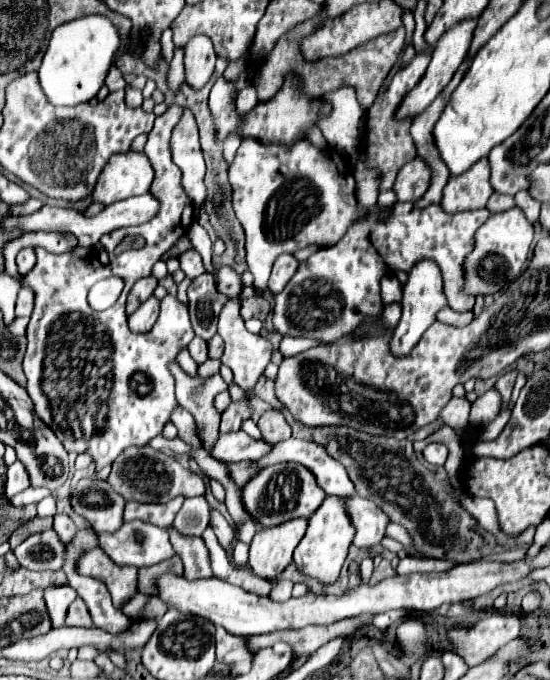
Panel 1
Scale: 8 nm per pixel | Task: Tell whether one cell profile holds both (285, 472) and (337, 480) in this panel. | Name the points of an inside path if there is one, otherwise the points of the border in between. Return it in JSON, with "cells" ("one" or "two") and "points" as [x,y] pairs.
{"cells":"two","points":[[262,468],[284,462],[306,465],[307,469],[315,474],[316,480],[319,482],[320,488],[324,489],[326,496]]}

